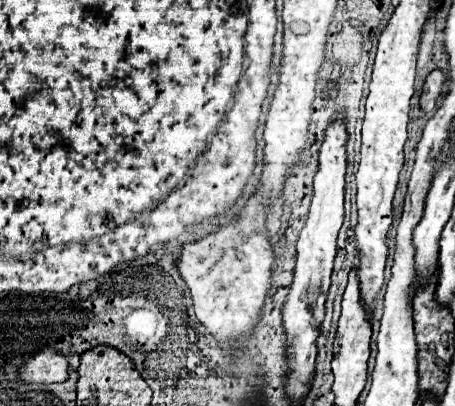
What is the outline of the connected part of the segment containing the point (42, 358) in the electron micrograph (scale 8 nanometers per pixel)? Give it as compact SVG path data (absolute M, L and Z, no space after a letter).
M43 348L27 364L19 368L19 376L25 382L51 384L51 382L63 382L67 378L67 370L69 370L67 358L53 352L51 348Z

